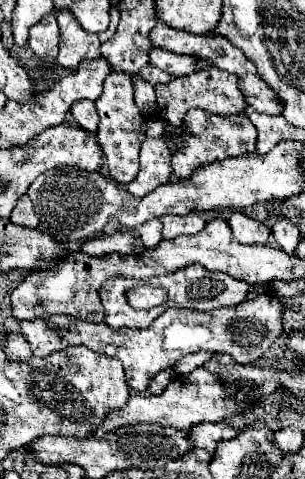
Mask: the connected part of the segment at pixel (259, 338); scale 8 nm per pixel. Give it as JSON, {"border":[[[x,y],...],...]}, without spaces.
{"border":[[[260,295],[236,307],[222,307],[212,311],[172,307],[166,309],[166,313],[162,313],[148,329],[110,329],[104,323],[86,323],[68,315],[46,315],[36,321],[22,321],[20,327],[36,357],[48,357],[72,345],[86,345],[92,351],[122,361],[128,385],[144,393],[156,373],[172,367],[188,353],[220,351],[232,355],[236,363],[256,363],[282,335],[284,309],[286,305],[280,299],[272,295]]]}

